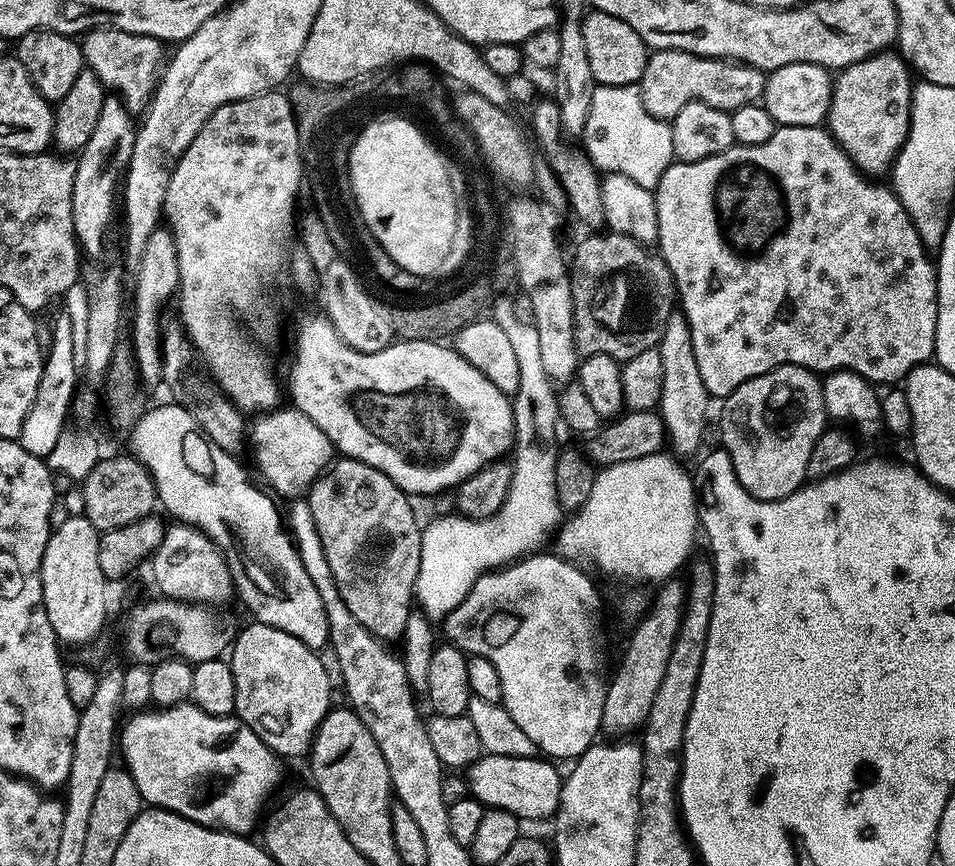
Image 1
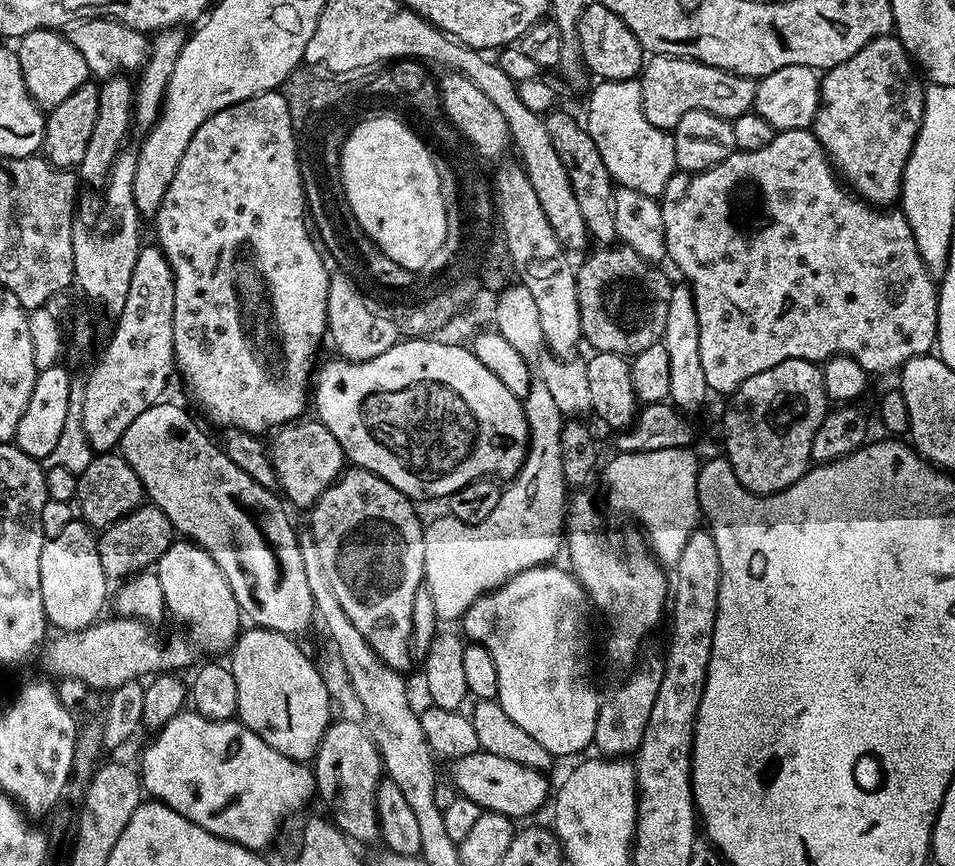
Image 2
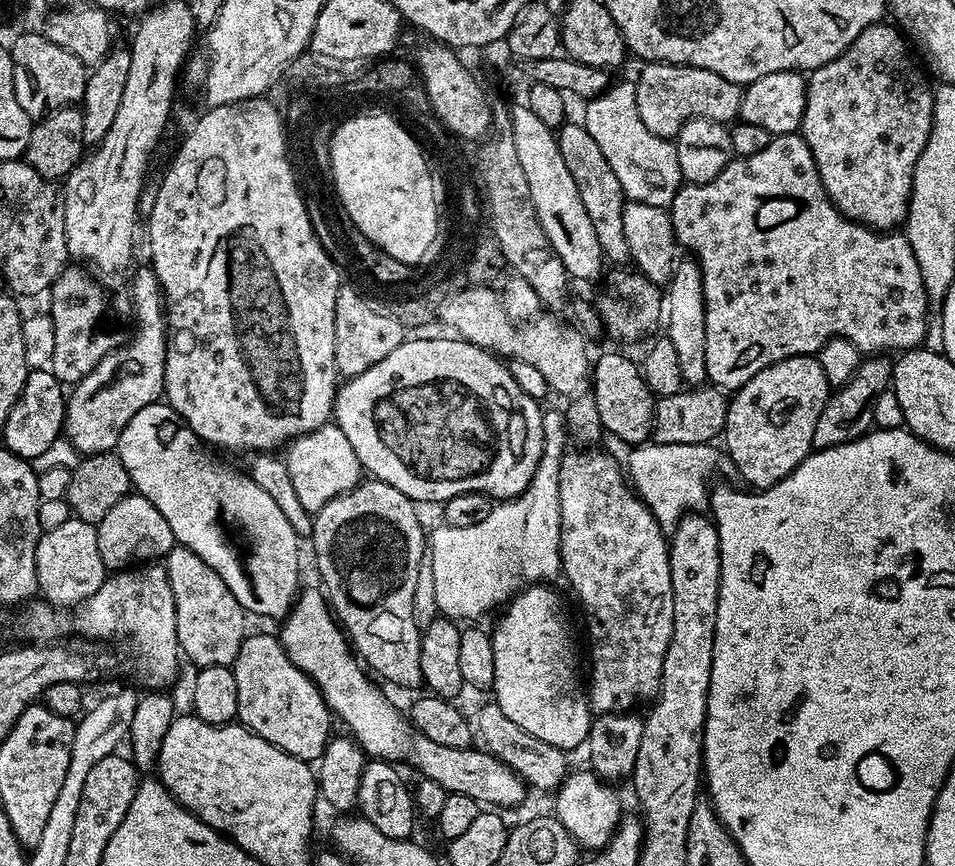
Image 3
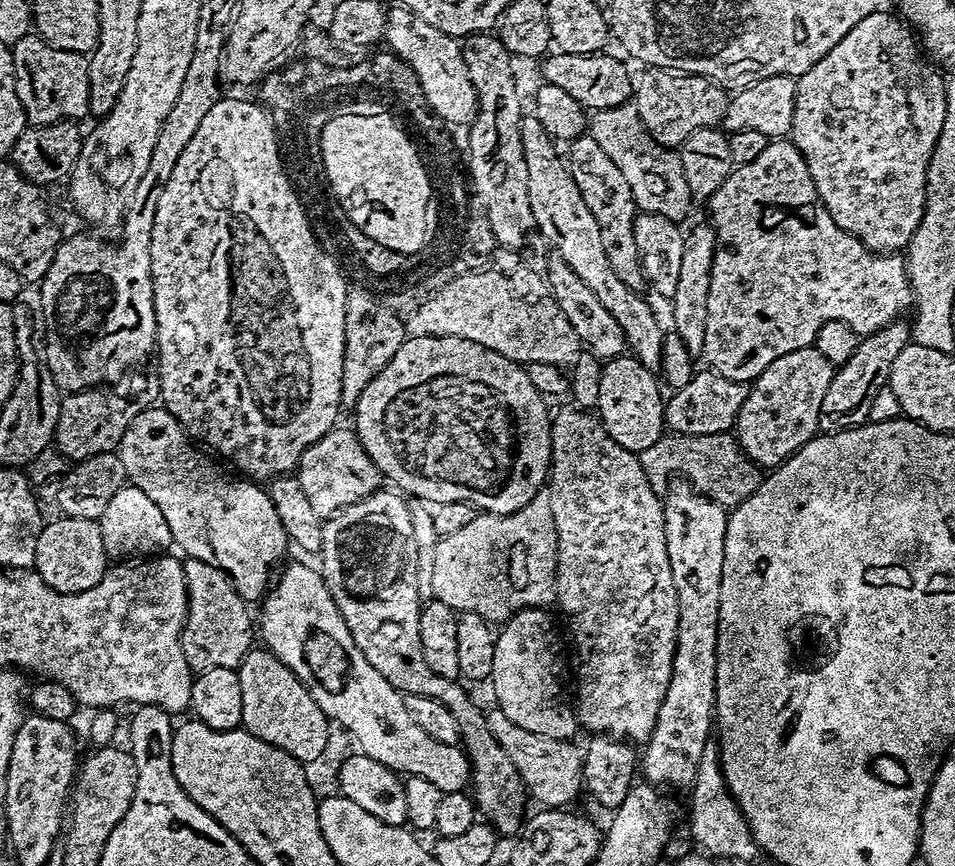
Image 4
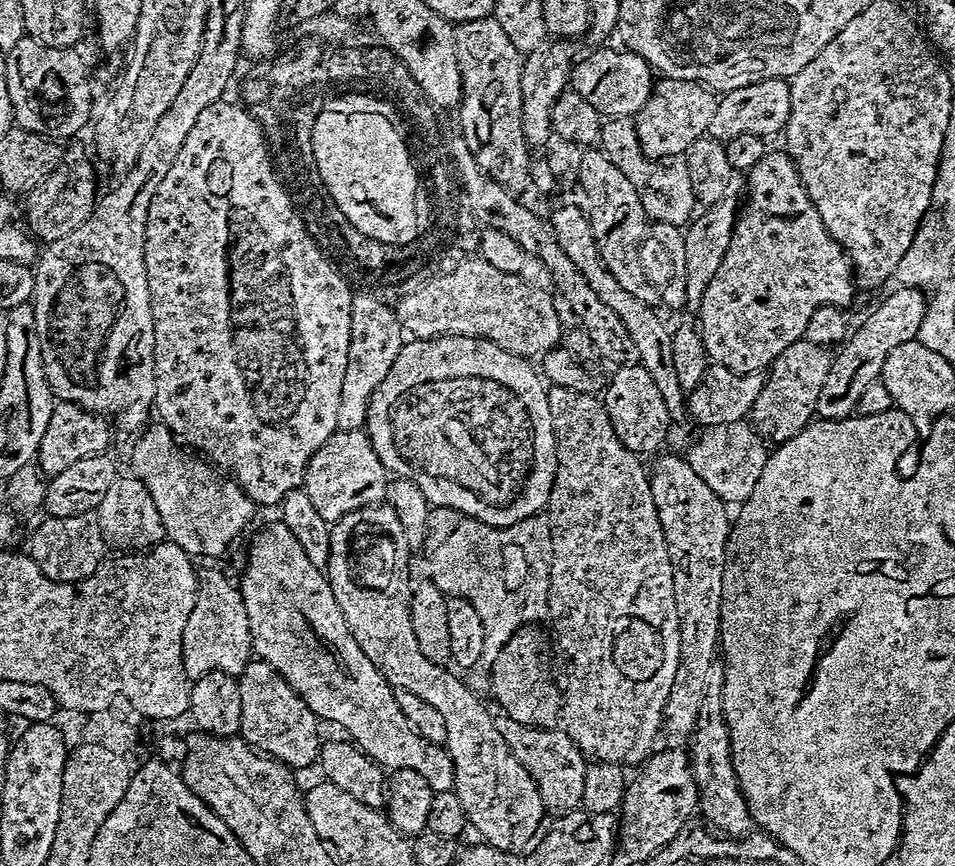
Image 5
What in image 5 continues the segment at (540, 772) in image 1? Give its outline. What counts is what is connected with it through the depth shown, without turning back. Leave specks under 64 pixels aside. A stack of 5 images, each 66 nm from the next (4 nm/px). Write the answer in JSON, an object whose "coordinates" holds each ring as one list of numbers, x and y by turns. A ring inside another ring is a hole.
{"coordinates":[[276,522,273,528,262,529,253,538,248,548,248,565,238,579,238,587,250,622,253,653,286,678,288,685,301,696,306,706,310,706,317,718,345,728,356,747,361,748,381,768,392,772,414,770,426,778,433,792,453,791,452,759,447,748,426,742,410,726,398,706,392,685,377,670,374,662,362,654,358,642,354,642,346,626,346,618,342,618,342,610,334,598,334,590,328,584,327,575,314,566,310,558,306,558,306,550,302,550,283,522]]}

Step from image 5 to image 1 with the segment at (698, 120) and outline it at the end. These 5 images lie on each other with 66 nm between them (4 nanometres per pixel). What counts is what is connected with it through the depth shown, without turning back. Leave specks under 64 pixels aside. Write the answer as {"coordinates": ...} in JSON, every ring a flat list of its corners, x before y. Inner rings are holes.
{"coordinates":[[656,50,649,55,648,65,639,87,646,110,656,119,670,122,690,102,706,102,718,110,731,114,747,104,757,103,764,95,768,82,766,73,739,60,716,60,678,50]]}

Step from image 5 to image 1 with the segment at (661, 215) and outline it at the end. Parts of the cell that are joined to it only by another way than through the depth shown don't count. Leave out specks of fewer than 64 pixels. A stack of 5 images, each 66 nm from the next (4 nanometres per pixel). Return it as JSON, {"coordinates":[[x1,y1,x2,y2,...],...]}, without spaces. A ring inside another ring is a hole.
{"coordinates":[[637,84,620,87,597,85,592,95,584,142,585,151,599,171,620,172,637,182,638,186,645,186,652,191,655,191,658,182,675,161,671,125,654,118,646,110]]}

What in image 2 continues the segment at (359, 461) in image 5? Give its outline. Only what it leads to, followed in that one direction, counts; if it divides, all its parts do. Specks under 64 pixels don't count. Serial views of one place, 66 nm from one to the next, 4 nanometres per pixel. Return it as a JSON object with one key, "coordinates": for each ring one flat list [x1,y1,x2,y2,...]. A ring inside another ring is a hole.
{"coordinates":[[301,419,299,422,283,424,275,429,270,440,270,455,276,471,276,480,283,499,293,509,311,509,318,497,325,492,334,481,339,480,346,468,346,457,338,438,326,430,319,419]]}

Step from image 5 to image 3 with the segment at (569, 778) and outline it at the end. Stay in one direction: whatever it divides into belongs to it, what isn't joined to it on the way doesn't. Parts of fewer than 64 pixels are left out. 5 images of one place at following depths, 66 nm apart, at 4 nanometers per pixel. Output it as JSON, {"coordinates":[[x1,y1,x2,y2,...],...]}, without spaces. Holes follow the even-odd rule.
{"coordinates":[[495,702,484,704,477,710,476,720,474,716,474,732,479,743,487,752,492,756,497,756,506,766,510,766,517,772,529,789,537,788,540,792,555,793,569,775,570,767,568,768,568,760,564,757,567,756,565,749,550,746,550,742,542,742,542,738,534,738,534,734,526,734,526,730,522,730,522,726,510,722,510,718,506,718,506,714,502,714,502,710]]}

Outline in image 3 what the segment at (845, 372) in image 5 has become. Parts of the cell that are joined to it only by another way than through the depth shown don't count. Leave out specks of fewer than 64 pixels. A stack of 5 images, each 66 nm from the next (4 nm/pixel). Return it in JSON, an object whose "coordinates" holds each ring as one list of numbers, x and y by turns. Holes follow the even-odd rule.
{"coordinates":[[872,354,861,359,855,374,829,395,822,414,818,414,818,426,814,426,812,439,813,449,842,446,842,442,854,442,869,431,874,402,878,402,883,392,889,391,892,366,893,361,880,354]]}

